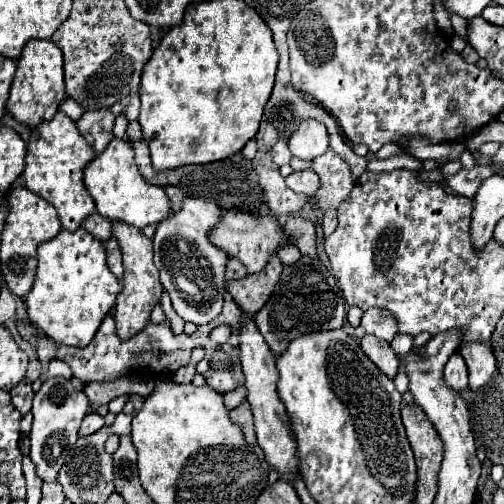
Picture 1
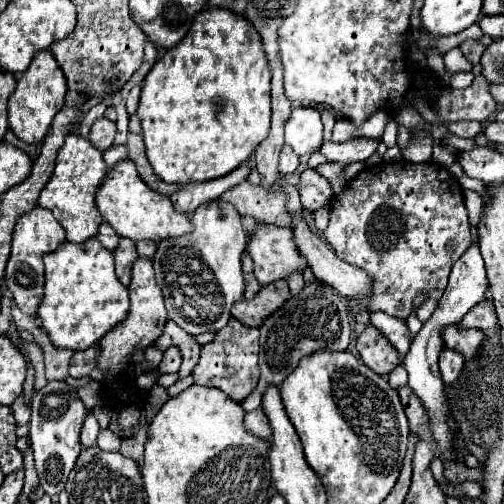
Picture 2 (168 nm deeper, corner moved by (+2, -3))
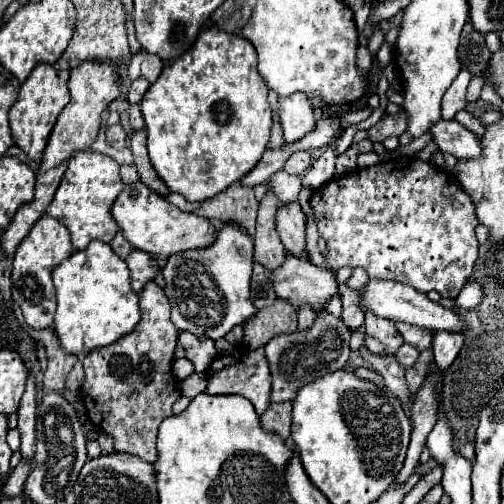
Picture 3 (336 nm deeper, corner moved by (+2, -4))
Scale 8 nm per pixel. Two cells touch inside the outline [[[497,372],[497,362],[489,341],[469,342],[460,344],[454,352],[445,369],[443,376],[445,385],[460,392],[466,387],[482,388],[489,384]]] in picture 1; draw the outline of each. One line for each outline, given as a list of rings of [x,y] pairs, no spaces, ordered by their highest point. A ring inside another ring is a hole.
[[[489,341],[460,344],[457,352],[462,355],[468,369],[469,386],[472,389],[482,388],[489,384],[497,372],[497,362]]]
[[[454,352],[450,356],[450,359],[446,362],[445,369],[443,369],[443,376],[445,385],[455,389],[457,392],[469,387],[467,365],[460,353]]]

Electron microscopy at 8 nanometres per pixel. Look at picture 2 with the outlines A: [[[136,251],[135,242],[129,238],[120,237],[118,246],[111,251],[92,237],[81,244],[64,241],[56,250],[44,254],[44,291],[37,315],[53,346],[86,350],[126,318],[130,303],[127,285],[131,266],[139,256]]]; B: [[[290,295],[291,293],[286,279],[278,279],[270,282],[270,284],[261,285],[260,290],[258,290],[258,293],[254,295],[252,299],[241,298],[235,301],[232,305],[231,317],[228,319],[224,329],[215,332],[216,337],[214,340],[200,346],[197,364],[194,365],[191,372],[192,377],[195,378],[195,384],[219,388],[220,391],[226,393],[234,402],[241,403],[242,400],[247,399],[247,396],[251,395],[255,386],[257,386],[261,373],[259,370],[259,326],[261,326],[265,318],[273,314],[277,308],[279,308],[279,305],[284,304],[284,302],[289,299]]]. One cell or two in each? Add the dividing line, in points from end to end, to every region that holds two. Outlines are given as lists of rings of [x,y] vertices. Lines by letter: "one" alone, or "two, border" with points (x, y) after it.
A: two, border (112, 251), (115, 276), (126, 286)
B: two, border (231, 317), (234, 316), (243, 323), (258, 328)

